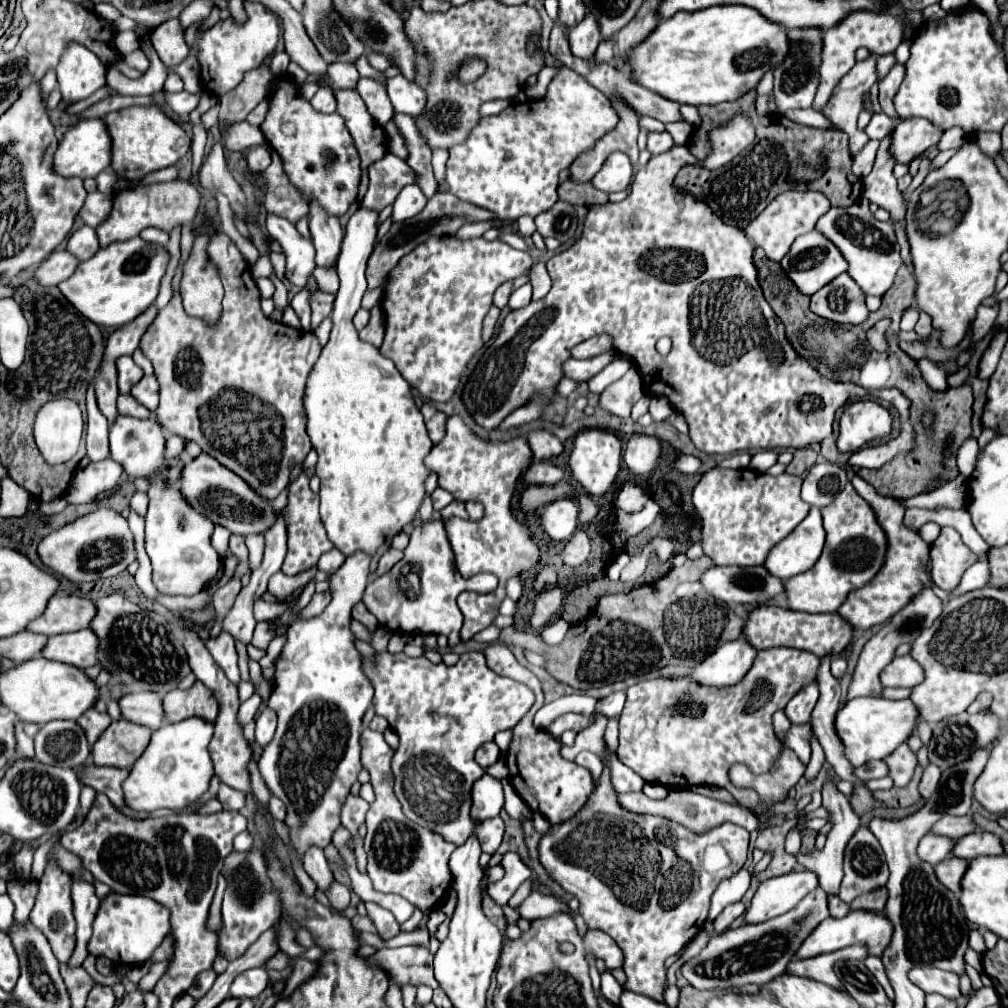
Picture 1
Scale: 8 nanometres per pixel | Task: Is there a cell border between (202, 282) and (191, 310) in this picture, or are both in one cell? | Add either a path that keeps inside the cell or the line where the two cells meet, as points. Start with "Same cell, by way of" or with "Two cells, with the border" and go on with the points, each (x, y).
Same cell, by way of (199, 297)

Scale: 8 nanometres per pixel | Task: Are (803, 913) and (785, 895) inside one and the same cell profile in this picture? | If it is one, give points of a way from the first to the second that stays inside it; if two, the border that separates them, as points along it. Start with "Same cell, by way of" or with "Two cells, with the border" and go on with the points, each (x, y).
Two cells, with the border (745, 923), (757, 924), (758, 922), (765, 922), (770, 920), (770, 918), (781, 916), (795, 908), (795, 905), (798, 905), (810, 892), (816, 890)

